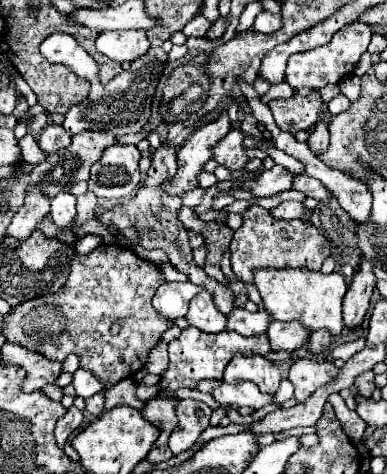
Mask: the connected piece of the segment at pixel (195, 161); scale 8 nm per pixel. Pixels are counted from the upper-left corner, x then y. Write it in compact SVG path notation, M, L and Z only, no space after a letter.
M221 112L217 120L201 124L179 148L177 152L177 176L169 182L165 182L165 192L173 192L177 196L183 196L187 190L197 188L197 174L201 172L201 166L211 160L209 148L221 140L231 130L231 122L227 112Z

